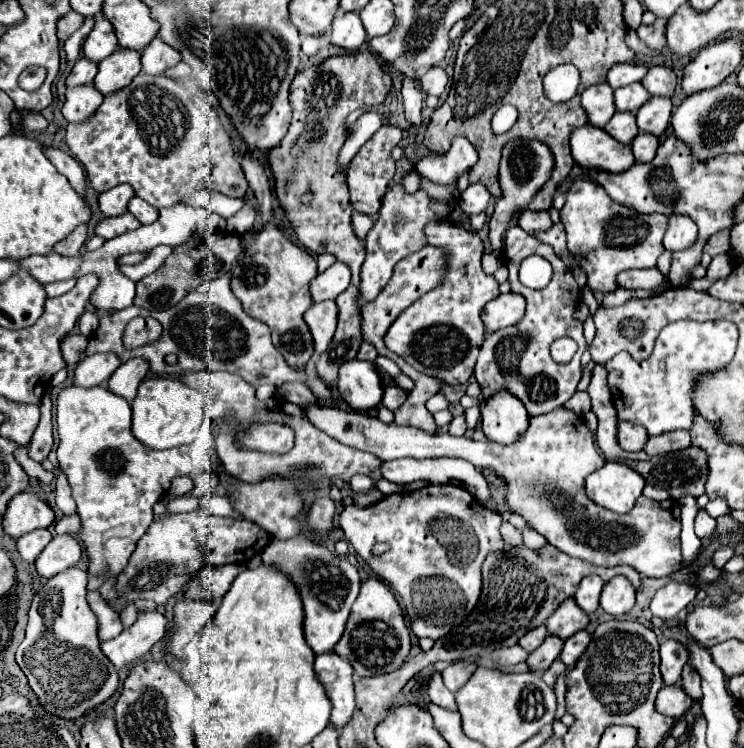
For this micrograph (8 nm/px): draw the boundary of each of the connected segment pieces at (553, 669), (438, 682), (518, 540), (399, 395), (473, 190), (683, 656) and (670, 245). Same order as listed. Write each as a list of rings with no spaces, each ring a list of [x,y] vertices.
[[[556,660],[556,662],[552,662],[552,666],[550,666],[550,668],[544,672],[544,676],[542,676],[542,678],[544,678],[544,682],[546,682],[546,684],[554,686],[556,678],[558,678],[558,676],[560,676],[564,670],[566,670],[566,666],[564,666],[560,660]]]
[[[434,672],[428,680],[428,696],[434,704],[440,704],[446,710],[456,710],[456,700],[454,694],[444,686],[442,676],[438,672]]]
[[[504,522],[504,524],[502,524],[502,528],[500,528],[500,532],[502,532],[504,540],[508,540],[510,544],[514,544],[514,546],[522,544],[522,536],[520,536],[520,532],[518,532],[510,522]]]
[[[394,385],[393,387],[386,386],[384,388],[382,403],[389,410],[395,411],[404,402],[405,402],[405,390],[396,385]]]
[[[470,184],[460,198],[460,206],[466,214],[478,214],[486,210],[488,202],[490,202],[490,192],[488,188],[484,188],[484,184]]]
[[[666,640],[660,644],[660,672],[664,678],[664,684],[676,684],[680,682],[680,672],[684,664],[688,662],[688,650],[678,640]]]
[[[668,216],[668,228],[664,234],[664,248],[670,252],[684,250],[694,244],[696,234],[698,234],[698,228],[688,216]]]

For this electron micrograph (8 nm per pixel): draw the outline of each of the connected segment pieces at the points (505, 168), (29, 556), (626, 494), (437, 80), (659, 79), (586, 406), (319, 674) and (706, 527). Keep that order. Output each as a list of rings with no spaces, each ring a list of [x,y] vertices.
[[[510,140],[504,150],[502,150],[502,162],[500,162],[500,186],[504,196],[496,202],[496,210],[490,220],[490,244],[492,244],[492,254],[496,258],[502,258],[504,252],[504,232],[514,218],[514,214],[520,210],[520,206],[528,204],[530,198],[542,188],[542,184],[550,178],[552,172],[552,152],[548,150],[546,144],[538,140]]]
[[[34,530],[24,534],[22,538],[18,538],[18,552],[26,562],[34,562],[38,558],[38,554],[46,548],[46,544],[52,540],[50,530]]]
[[[606,462],[586,478],[588,498],[618,514],[624,514],[634,506],[644,486],[644,478],[622,462]]]
[[[436,66],[436,68],[428,68],[422,76],[420,76],[420,88],[424,94],[434,94],[440,96],[444,92],[448,84],[448,76],[444,72],[444,68]]]
[[[652,66],[642,80],[642,86],[652,96],[672,96],[676,88],[676,74],[668,66]]]
[[[576,392],[576,396],[572,396],[572,400],[568,400],[564,406],[574,410],[578,416],[582,416],[590,410],[590,398],[586,392]]]
[[[324,652],[316,656],[314,674],[324,684],[328,698],[332,702],[332,724],[340,730],[354,712],[354,670],[348,660],[340,658],[336,652]]]
[[[700,510],[696,516],[696,536],[710,538],[714,532],[716,532],[716,520],[710,518],[704,510]]]

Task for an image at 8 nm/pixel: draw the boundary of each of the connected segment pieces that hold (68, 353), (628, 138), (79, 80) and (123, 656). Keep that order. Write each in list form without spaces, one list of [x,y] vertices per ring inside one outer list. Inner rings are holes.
[[[68,334],[62,340],[62,356],[64,356],[66,366],[78,364],[78,360],[82,358],[86,346],[88,346],[88,338],[84,338],[82,334]]]
[[[616,112],[612,120],[606,124],[606,130],[610,132],[610,136],[614,136],[624,144],[630,144],[640,132],[636,124],[636,116],[630,112]]]
[[[80,58],[80,60],[74,64],[74,68],[72,68],[72,72],[70,72],[68,80],[66,80],[66,86],[90,84],[90,82],[94,80],[96,72],[98,72],[98,66],[96,66],[92,60],[88,60],[88,58]]]
[[[156,610],[154,612],[138,612],[138,620],[130,628],[124,628],[120,636],[116,636],[108,642],[102,642],[102,652],[110,658],[110,662],[116,668],[122,668],[132,660],[142,658],[158,640],[162,640],[166,636],[166,628],[168,628],[168,618],[164,614],[160,614]]]

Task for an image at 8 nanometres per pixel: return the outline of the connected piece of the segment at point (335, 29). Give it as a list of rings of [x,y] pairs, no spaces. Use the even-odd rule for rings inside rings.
[[[356,12],[338,14],[332,20],[332,44],[356,52],[366,42],[366,30]]]

